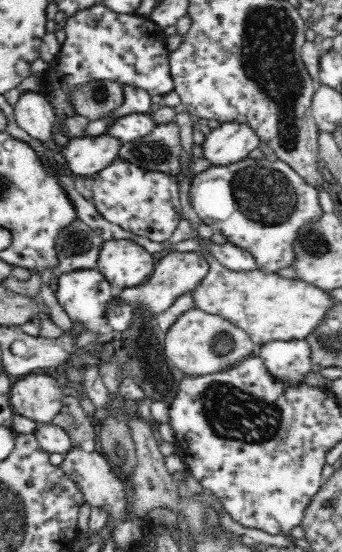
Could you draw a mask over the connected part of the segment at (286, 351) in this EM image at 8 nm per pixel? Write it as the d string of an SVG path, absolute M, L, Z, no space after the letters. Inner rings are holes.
M307 340L273 341L268 345L257 347L257 355L264 361L266 370L276 379L276 382L286 386L298 386L303 384L306 374L312 372L311 348Z

